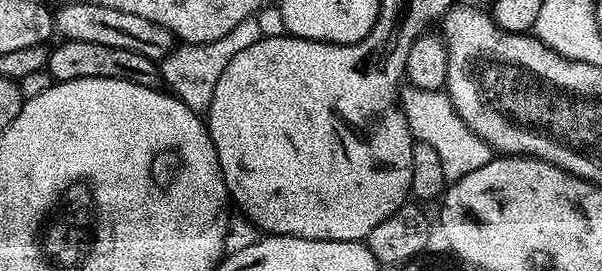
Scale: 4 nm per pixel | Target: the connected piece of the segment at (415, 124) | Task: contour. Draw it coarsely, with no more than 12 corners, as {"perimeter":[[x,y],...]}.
{"perimeter":[[401,89],[410,133],[440,154],[447,181],[492,159],[467,124],[441,124],[441,91]]}

